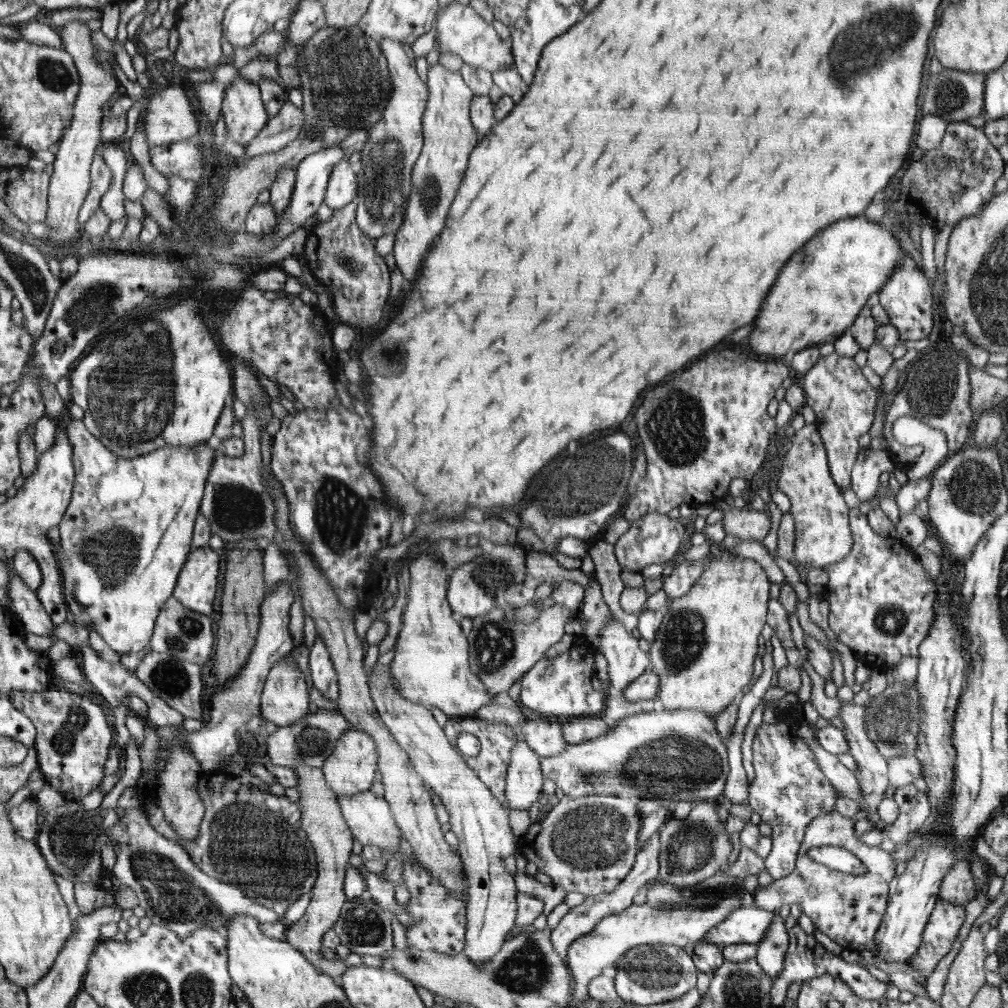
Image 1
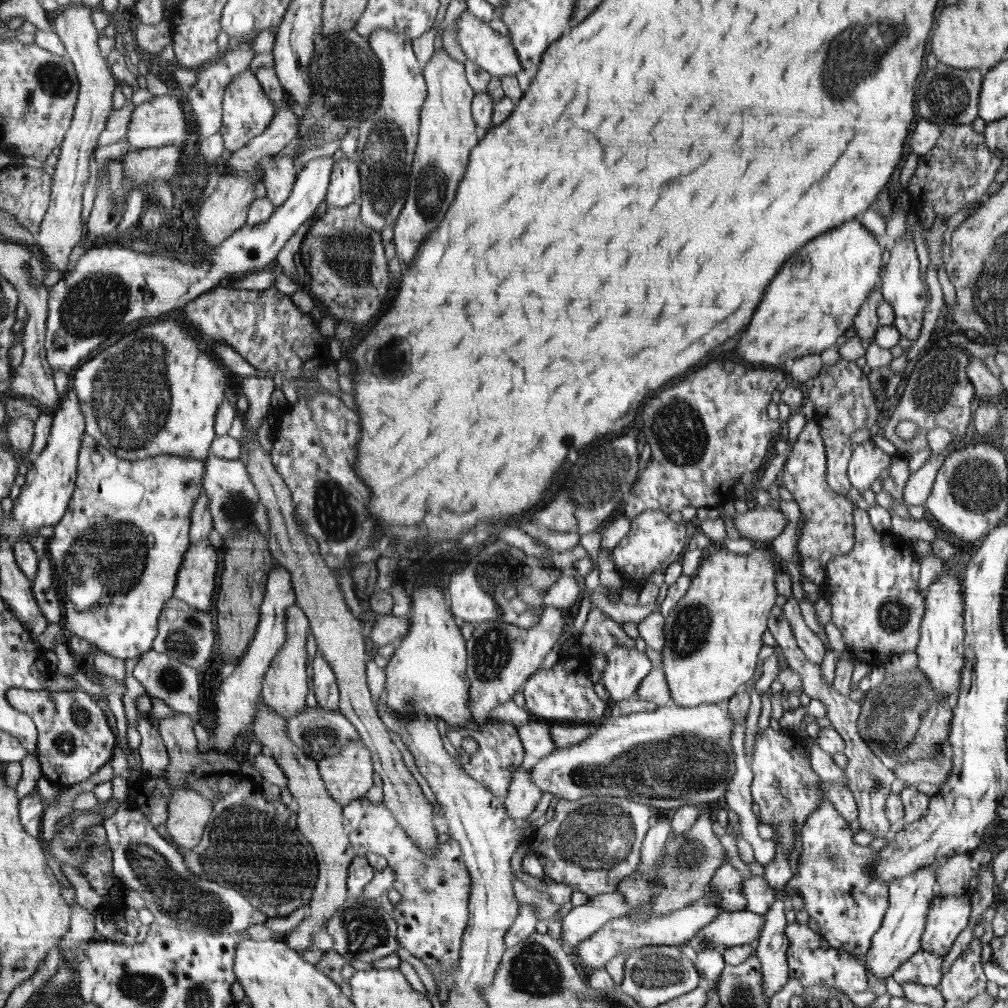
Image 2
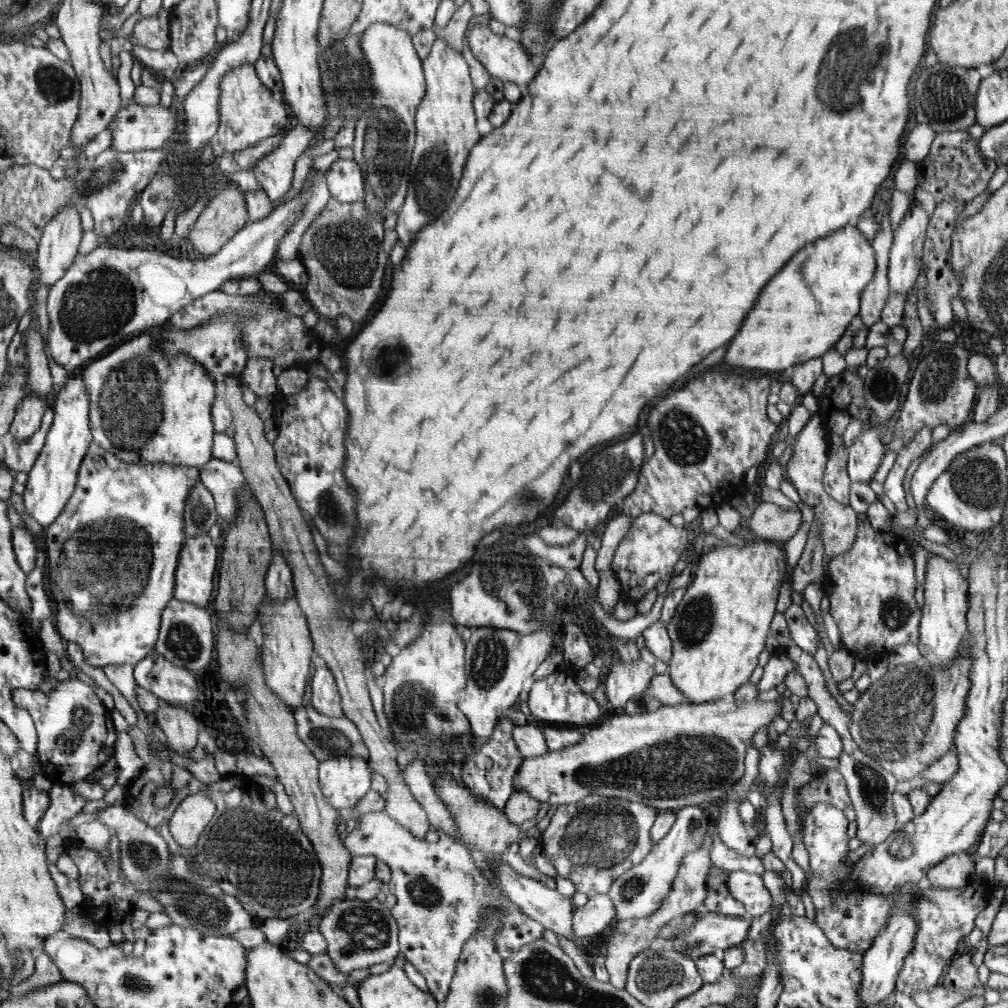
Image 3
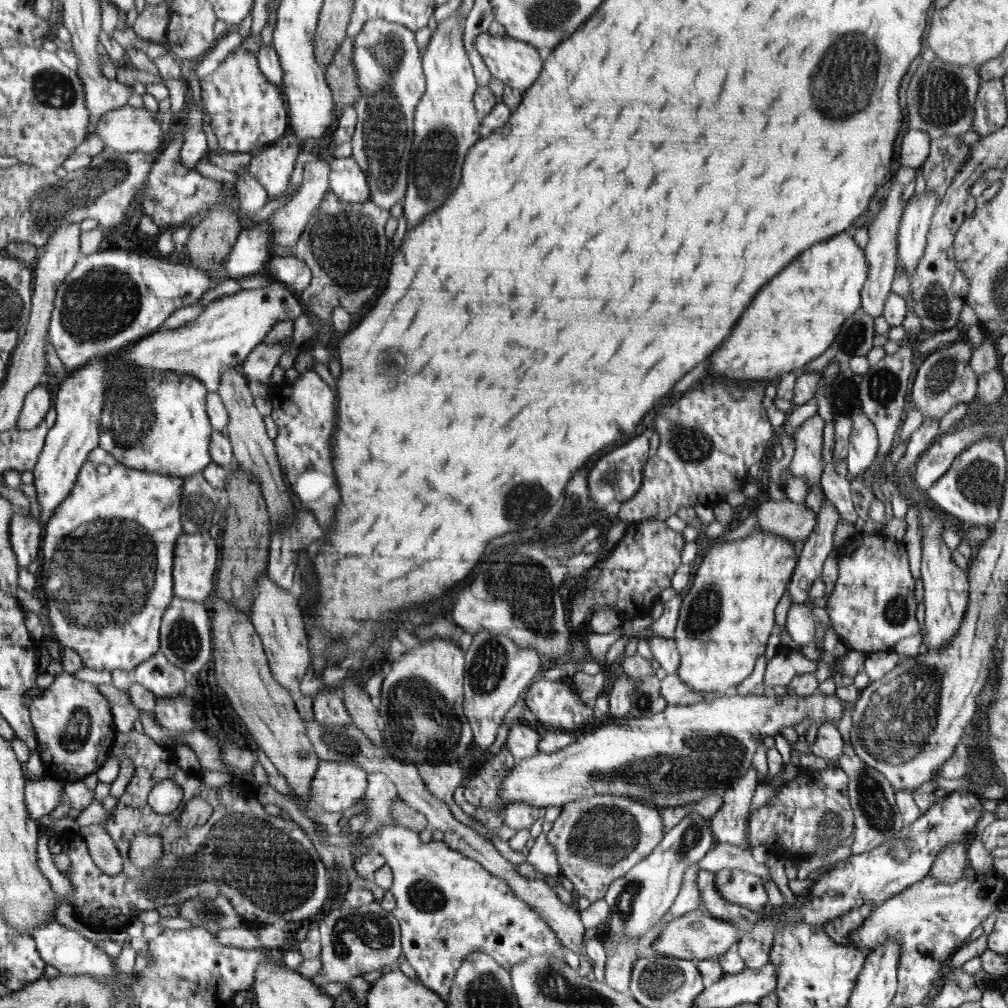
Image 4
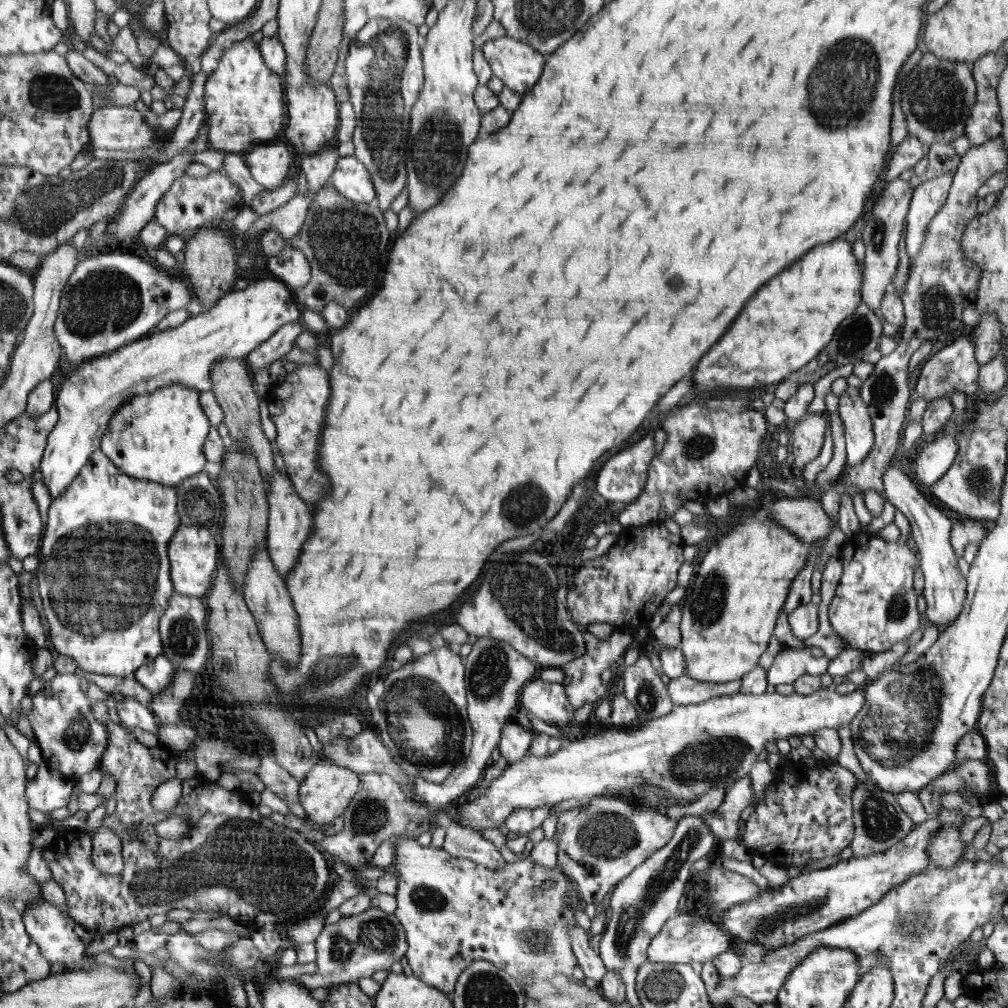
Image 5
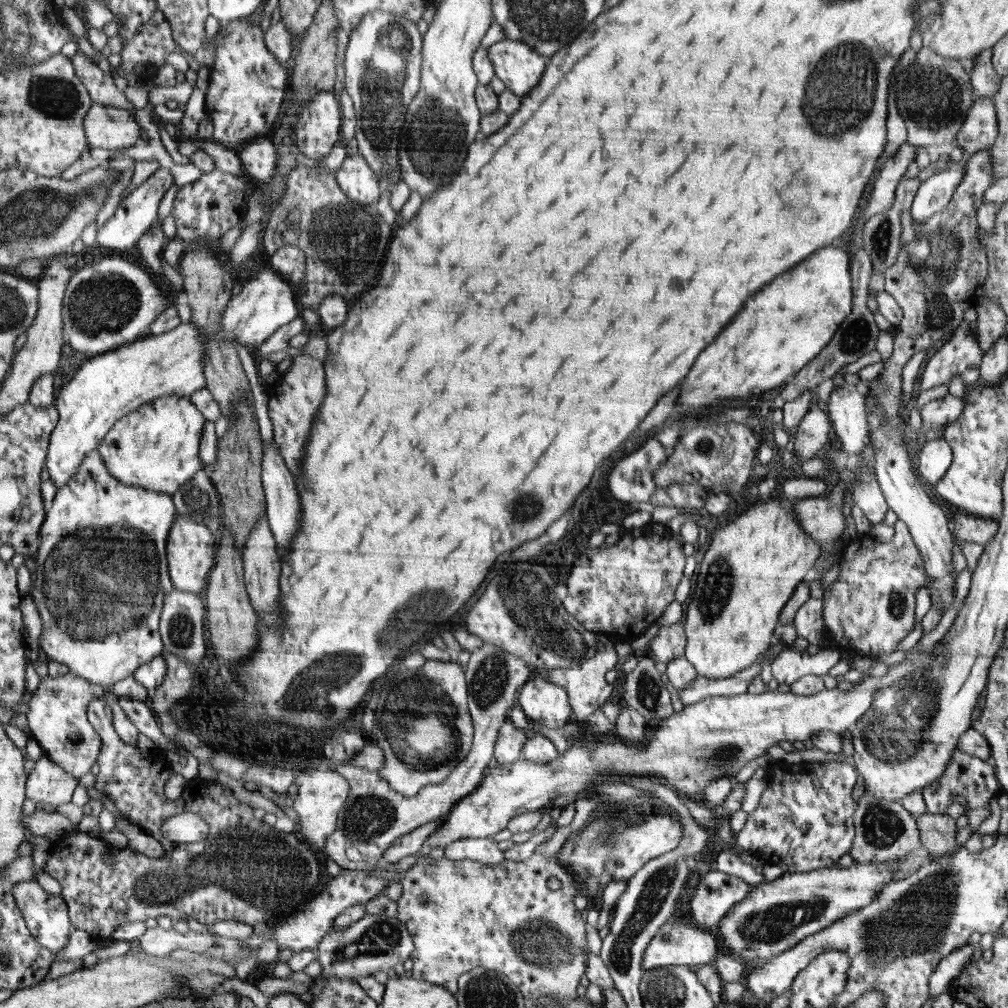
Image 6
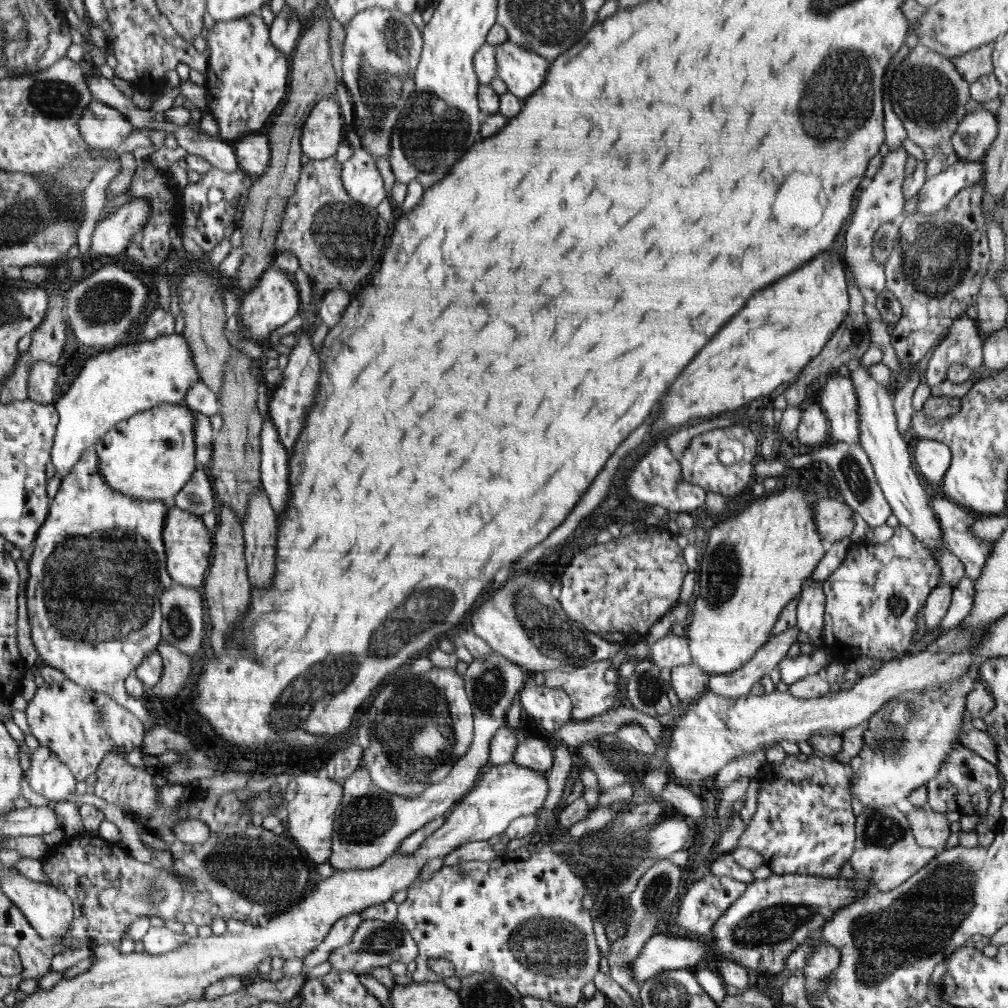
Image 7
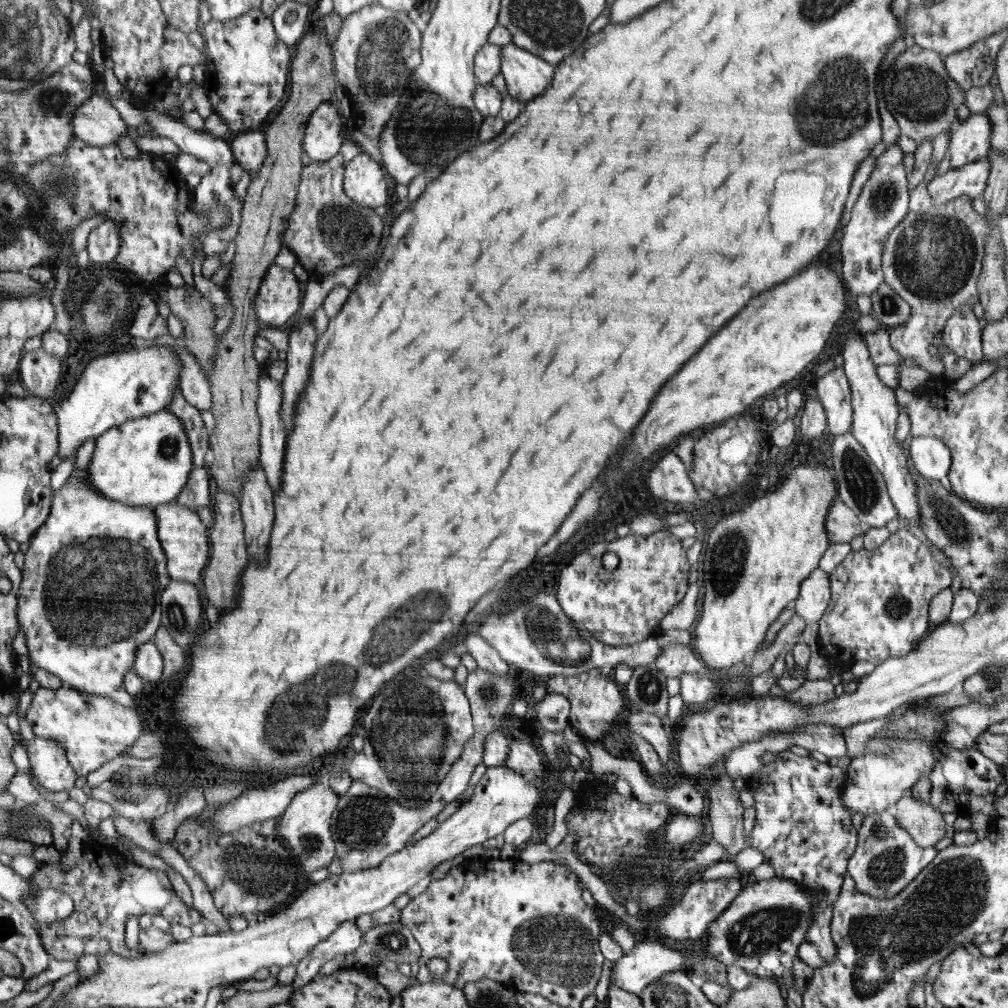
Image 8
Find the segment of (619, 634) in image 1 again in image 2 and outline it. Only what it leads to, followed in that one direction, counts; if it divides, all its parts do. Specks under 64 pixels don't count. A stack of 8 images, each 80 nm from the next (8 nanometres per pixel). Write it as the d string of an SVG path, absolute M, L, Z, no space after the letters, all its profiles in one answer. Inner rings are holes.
M616 643L606 652L606 659L606 669L600 677L600 682L610 694L612 702L634 696L638 685L652 668L646 653L622 643Z

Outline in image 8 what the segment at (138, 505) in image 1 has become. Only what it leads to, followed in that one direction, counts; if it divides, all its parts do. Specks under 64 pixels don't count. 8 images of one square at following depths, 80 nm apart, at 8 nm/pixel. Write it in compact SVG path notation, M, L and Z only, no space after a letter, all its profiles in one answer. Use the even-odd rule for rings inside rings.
M90 439L84 442L84 445L78 449L77 457L73 464L73 473L54 495L53 510L50 511L50 518L46 519L45 524L37 532L38 536L34 536L29 544L24 561L24 569L22 569L23 579L21 594L19 595L18 616L21 620L22 630L26 635L26 644L30 653L29 658L38 668L58 675L64 684L68 683L69 687L78 689L80 692L104 696L122 706L133 707L134 696L125 688L125 676L135 665L138 648L142 647L142 644L152 641L159 627L161 627L161 594L171 583L172 577L168 574L167 559L158 538L158 523L155 508L127 505L120 501L111 500L110 497L90 488L90 484L86 480L89 478L87 468L89 468L89 464L92 461L95 447L95 440Z

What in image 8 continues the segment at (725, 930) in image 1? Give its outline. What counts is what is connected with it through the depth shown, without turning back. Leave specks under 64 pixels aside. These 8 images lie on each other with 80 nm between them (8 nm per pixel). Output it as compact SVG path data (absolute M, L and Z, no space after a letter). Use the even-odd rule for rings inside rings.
M643 939L627 955L612 962L610 984L632 994L637 994L641 998L644 988L647 988L648 984L652 984L667 973L679 971L685 960L686 954L684 952L668 948L666 944L662 944L658 940Z

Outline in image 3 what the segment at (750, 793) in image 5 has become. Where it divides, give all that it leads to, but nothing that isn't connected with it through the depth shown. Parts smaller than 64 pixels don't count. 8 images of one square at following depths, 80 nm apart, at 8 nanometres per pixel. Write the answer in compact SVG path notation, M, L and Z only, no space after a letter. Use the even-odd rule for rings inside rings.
M752 743L747 746L745 756L745 772L741 780L734 784L734 791L728 795L720 810L720 818L713 820L718 827L722 842L742 856L754 856L755 842L751 840L750 831L746 830L743 820L740 818L737 806L742 799L746 799L747 792L751 789L758 774L757 762L759 752Z

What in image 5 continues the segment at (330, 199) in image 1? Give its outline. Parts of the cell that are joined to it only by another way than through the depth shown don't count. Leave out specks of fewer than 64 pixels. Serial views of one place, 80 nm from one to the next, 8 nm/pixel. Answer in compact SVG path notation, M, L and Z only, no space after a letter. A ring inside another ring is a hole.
M356 156L338 157L330 183L348 200L376 202L377 193L369 169Z

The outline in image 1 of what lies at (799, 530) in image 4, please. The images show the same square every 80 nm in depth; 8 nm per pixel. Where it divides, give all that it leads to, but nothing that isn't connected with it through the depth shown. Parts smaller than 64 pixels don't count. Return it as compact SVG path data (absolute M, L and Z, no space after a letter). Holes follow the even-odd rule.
M727 508L721 519L726 536L733 535L739 540L762 541L770 530L770 517L764 511Z

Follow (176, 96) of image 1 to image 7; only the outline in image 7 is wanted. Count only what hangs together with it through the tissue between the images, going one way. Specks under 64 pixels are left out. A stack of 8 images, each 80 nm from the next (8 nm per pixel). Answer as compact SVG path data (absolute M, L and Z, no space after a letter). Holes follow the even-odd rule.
M93 99L85 108L80 129L89 149L114 150L134 130L125 114L103 101Z

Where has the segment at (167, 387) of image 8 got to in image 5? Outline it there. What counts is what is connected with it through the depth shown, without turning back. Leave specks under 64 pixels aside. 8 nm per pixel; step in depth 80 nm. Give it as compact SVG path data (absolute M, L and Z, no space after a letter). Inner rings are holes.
M274 276L258 280L245 289L234 290L224 296L216 306L189 318L180 327L151 333L146 340L137 340L136 343L111 352L110 356L100 356L96 360L77 366L56 394L55 405L60 413L60 422L50 432L48 446L41 462L42 480L50 497L53 500L59 498L69 489L81 469L89 463L90 456L101 448L101 440L109 431L110 420L114 418L117 408L131 401L134 395L151 393L172 383L186 385L199 391L210 391L213 387L211 371L219 360L238 358L244 361L247 354L268 340L281 326L303 320L305 309L303 304L298 302L295 291L295 288L290 288L290 285L284 284L282 280L274 280Z

